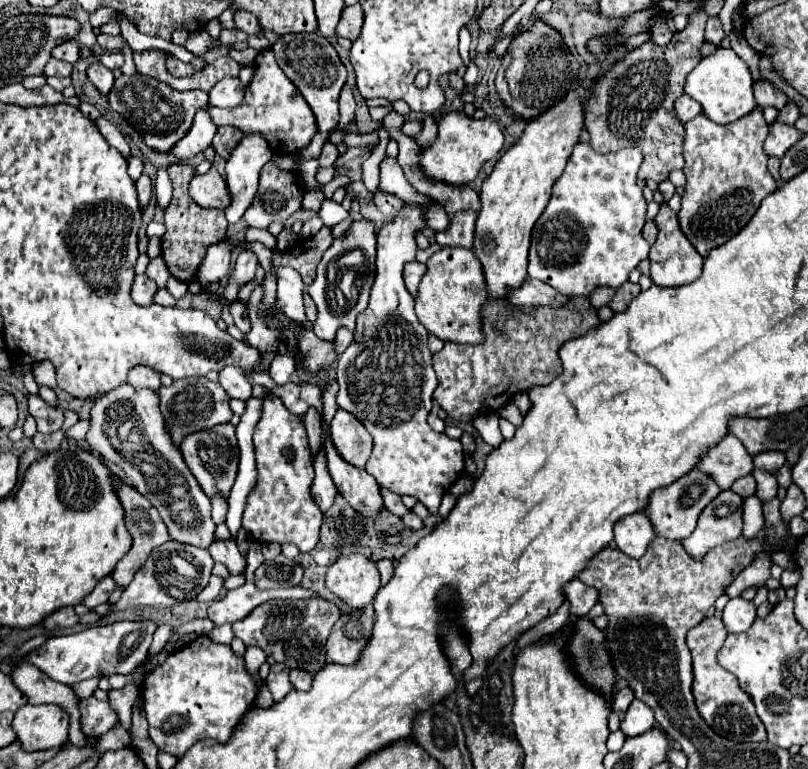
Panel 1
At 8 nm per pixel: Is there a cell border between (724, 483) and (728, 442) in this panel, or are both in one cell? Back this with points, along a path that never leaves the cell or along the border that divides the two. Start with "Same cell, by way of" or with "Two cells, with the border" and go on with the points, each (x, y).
Same cell, by way of (714, 465)

